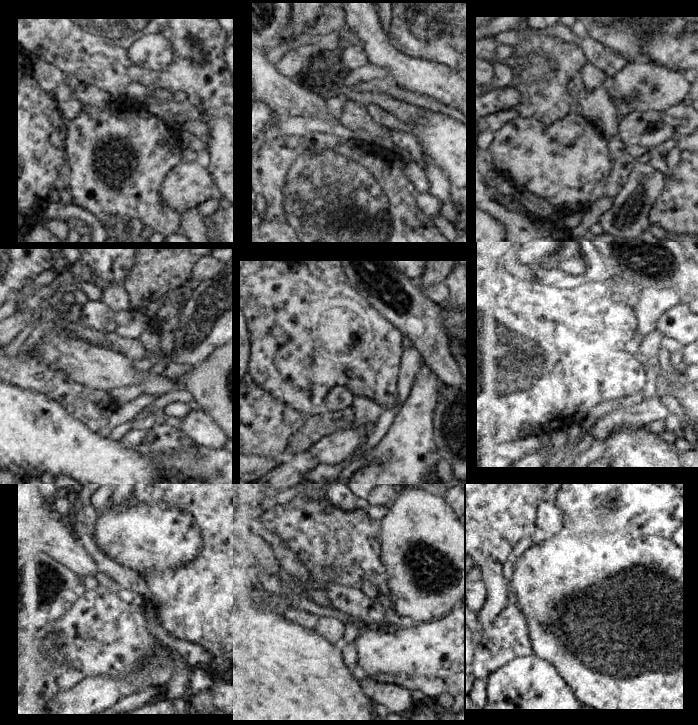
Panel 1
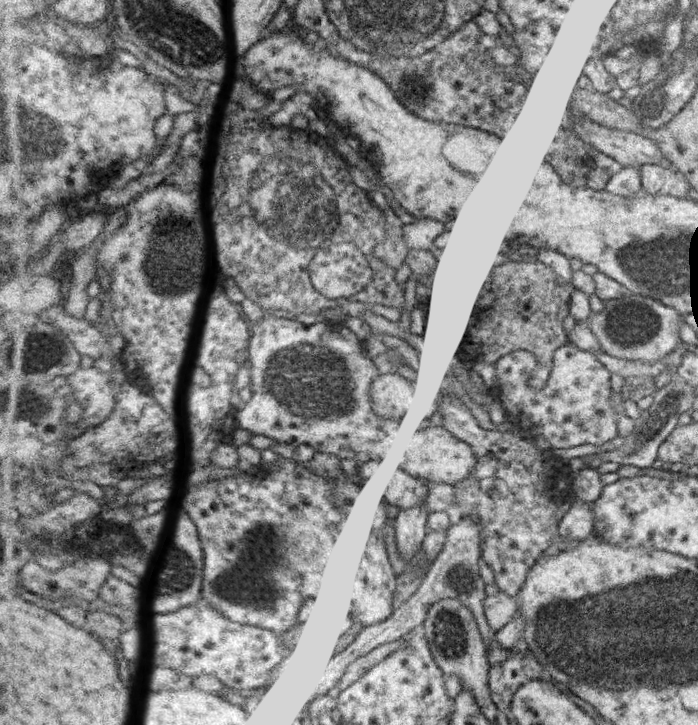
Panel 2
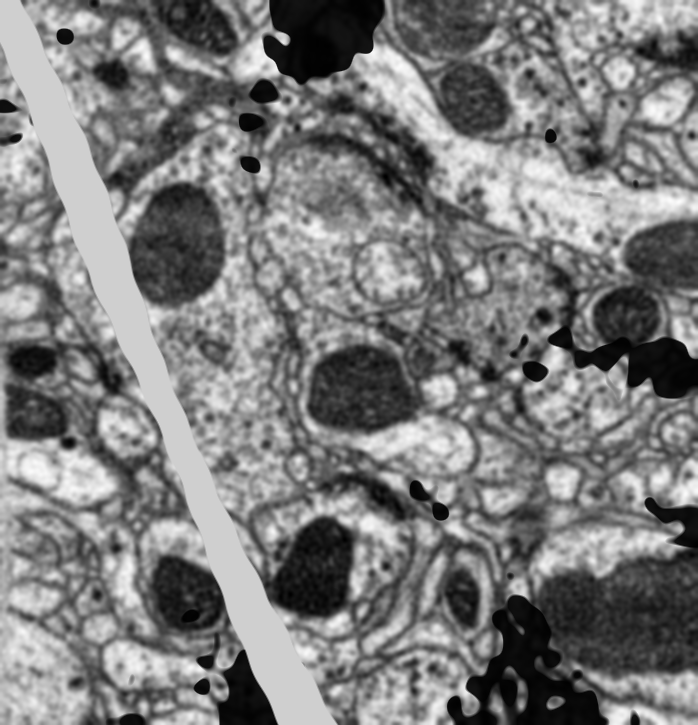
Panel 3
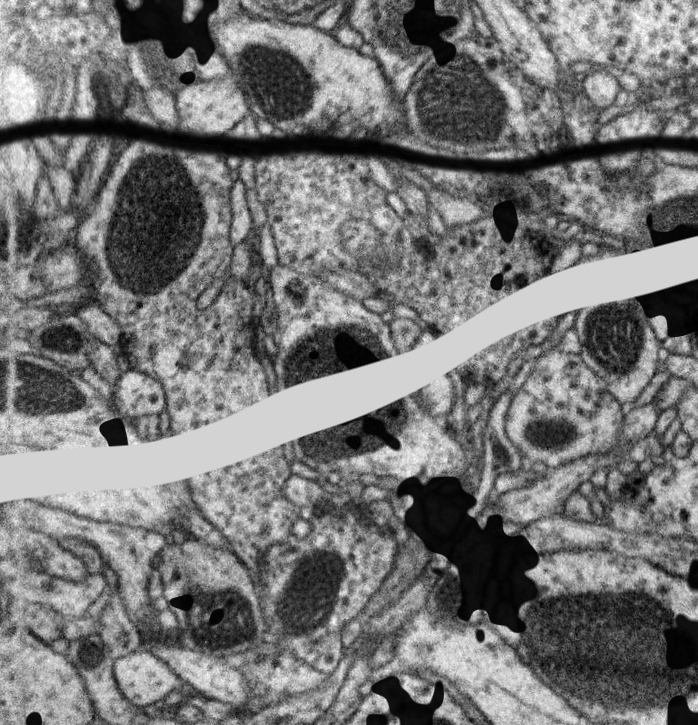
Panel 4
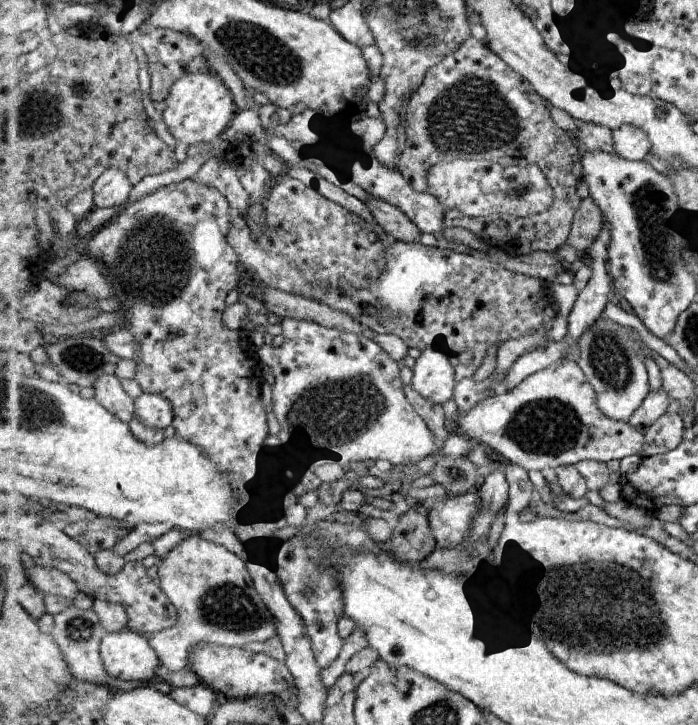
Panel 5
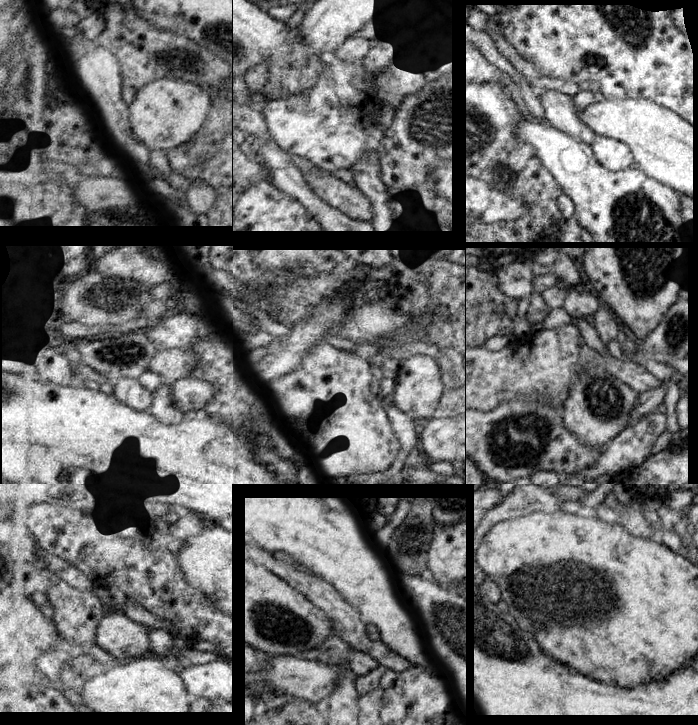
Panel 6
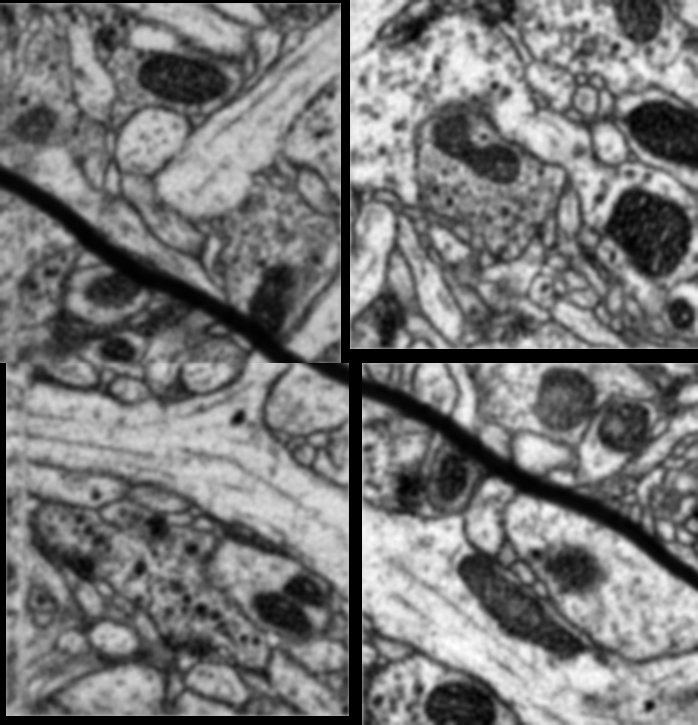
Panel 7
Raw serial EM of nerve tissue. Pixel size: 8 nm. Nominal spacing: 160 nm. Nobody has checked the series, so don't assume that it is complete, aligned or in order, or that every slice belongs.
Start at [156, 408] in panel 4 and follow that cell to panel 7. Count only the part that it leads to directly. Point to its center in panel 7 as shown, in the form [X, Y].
[201, 374]

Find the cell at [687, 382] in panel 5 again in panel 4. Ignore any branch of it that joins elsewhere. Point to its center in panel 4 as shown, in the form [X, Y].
[697, 419]

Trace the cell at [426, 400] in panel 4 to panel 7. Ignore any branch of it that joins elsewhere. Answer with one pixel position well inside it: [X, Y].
[435, 392]

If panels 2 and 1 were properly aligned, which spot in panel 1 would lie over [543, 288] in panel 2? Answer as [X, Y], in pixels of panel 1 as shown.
[543, 56]

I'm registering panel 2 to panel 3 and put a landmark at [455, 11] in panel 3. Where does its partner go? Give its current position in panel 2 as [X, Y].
[404, 7]

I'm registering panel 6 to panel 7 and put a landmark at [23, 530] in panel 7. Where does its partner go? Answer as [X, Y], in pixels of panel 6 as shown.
[21, 528]

